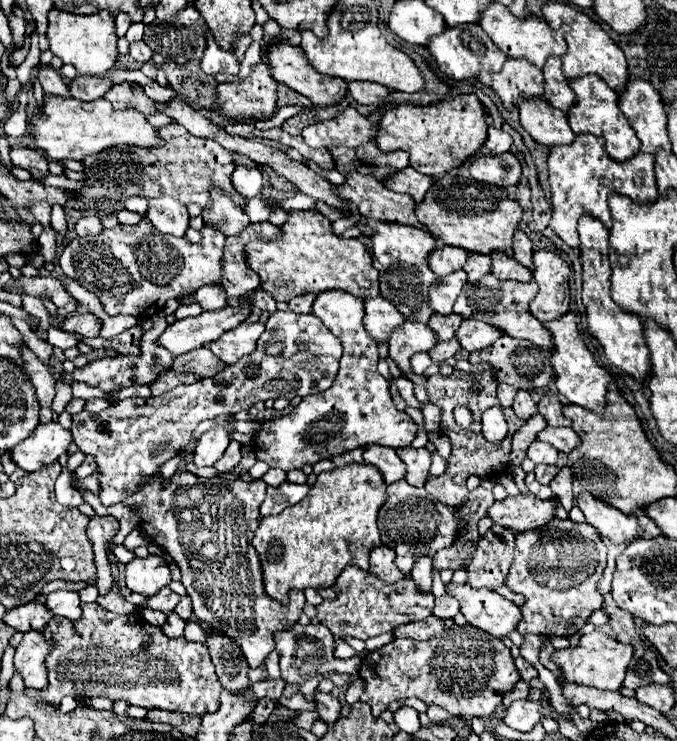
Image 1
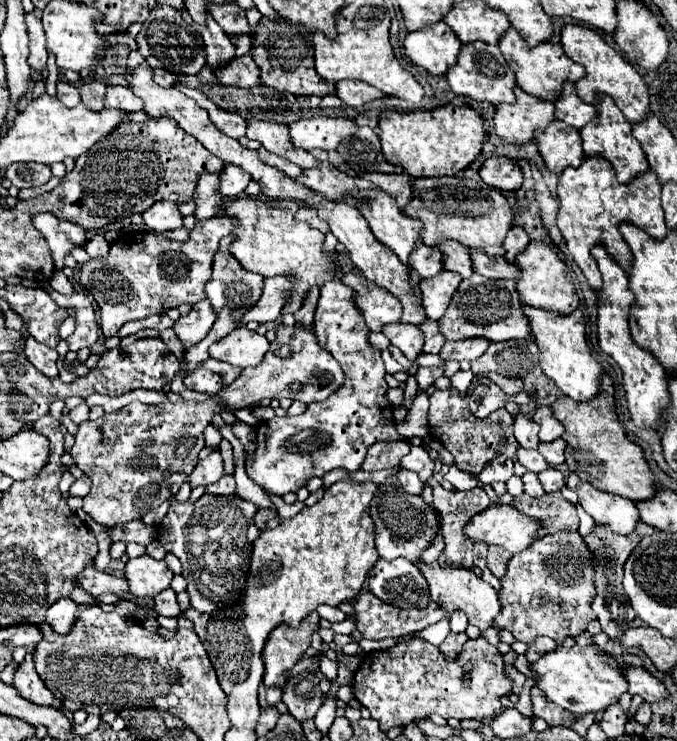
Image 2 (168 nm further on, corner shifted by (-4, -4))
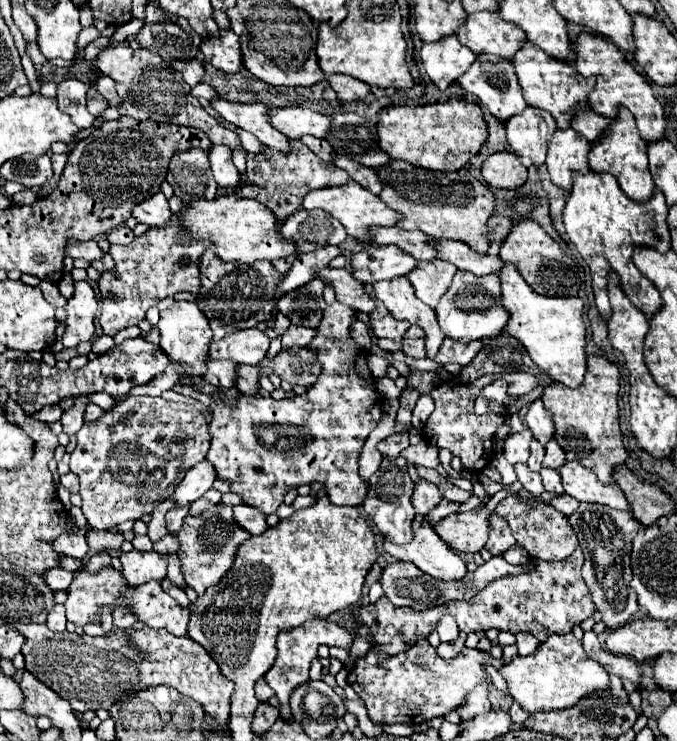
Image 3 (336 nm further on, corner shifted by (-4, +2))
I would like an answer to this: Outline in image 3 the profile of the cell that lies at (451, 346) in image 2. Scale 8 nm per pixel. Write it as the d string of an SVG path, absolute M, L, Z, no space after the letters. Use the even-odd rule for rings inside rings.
M445 338L441 348L439 348L439 352L437 352L437 356L433 360L437 364L453 362L453 364L465 366L465 364L469 364L477 356L481 346L483 346L481 342L467 342L467 344L463 344L463 342L455 342L451 338Z

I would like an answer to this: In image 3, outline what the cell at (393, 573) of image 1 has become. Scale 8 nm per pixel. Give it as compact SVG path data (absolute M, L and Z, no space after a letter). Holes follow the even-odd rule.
M493 556L489 562L479 566L475 572L465 574L459 582L439 582L439 580L431 578L429 574L421 572L417 566L411 566L409 562L397 562L397 564L391 564L383 570L381 584L383 584L385 596L395 606L409 606L413 610L429 610L429 608L435 608L435 606L447 606L447 604L457 602L457 600L467 600L469 602L471 598L475 598L475 594L479 594L479 590L483 590L483 586L487 586L487 582L493 582L495 578L503 578L503 576L509 574L518 575L529 570L532 570L532 568L524 568L522 565L511 566L501 556Z

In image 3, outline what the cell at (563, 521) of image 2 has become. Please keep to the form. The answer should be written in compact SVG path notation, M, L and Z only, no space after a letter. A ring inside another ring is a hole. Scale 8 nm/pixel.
M507 496L501 500L495 508L503 518L509 522L509 528L521 548L527 550L527 554L535 560L545 560L545 562L555 562L567 558L577 546L577 536L575 530L569 526L567 516L557 512L553 506L545 502L519 502L517 496Z

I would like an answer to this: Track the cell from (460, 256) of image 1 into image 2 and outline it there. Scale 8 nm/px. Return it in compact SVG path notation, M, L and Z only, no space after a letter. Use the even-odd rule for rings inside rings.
M419 242L415 252L411 252L409 264L419 272L421 278L431 278L443 270L443 256L439 250Z

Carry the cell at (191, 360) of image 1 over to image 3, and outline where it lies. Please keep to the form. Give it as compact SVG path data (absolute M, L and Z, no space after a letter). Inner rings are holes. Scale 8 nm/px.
M239 366L235 386L241 394L247 394L247 396L257 394L259 392L259 368L257 366Z

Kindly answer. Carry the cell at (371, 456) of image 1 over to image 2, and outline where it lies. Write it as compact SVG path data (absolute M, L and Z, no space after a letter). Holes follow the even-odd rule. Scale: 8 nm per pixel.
M397 468L397 470L393 472L393 476L395 476L395 480L399 482L399 486L401 486L405 492L409 492L409 494L421 494L423 482L419 480L419 476L415 476L415 472L409 472L409 470L405 470L405 468Z

